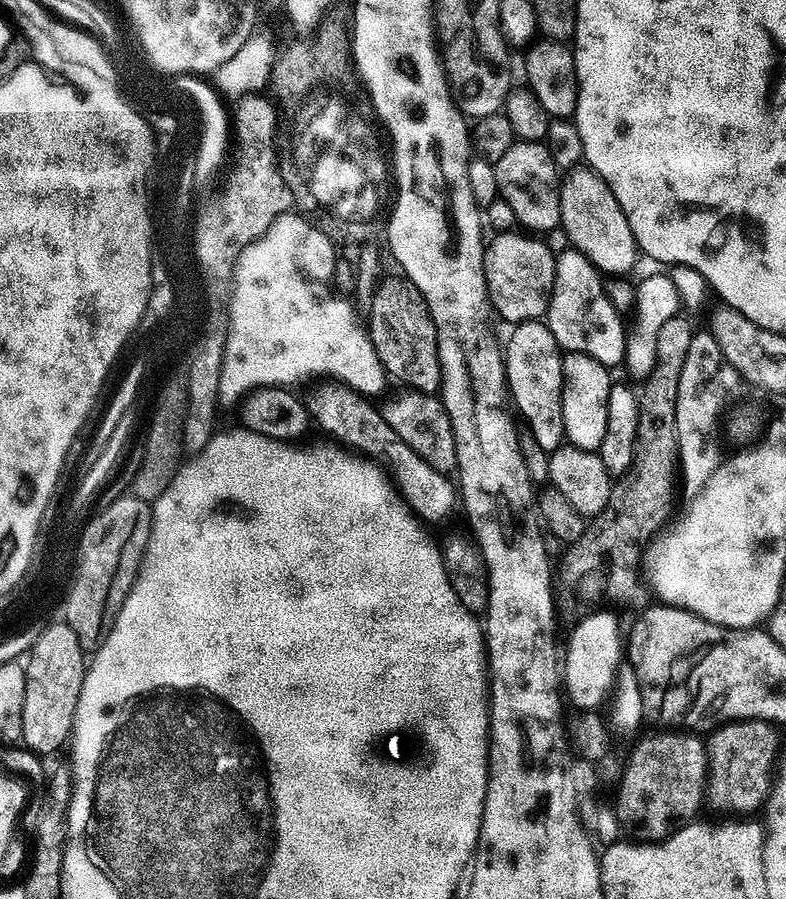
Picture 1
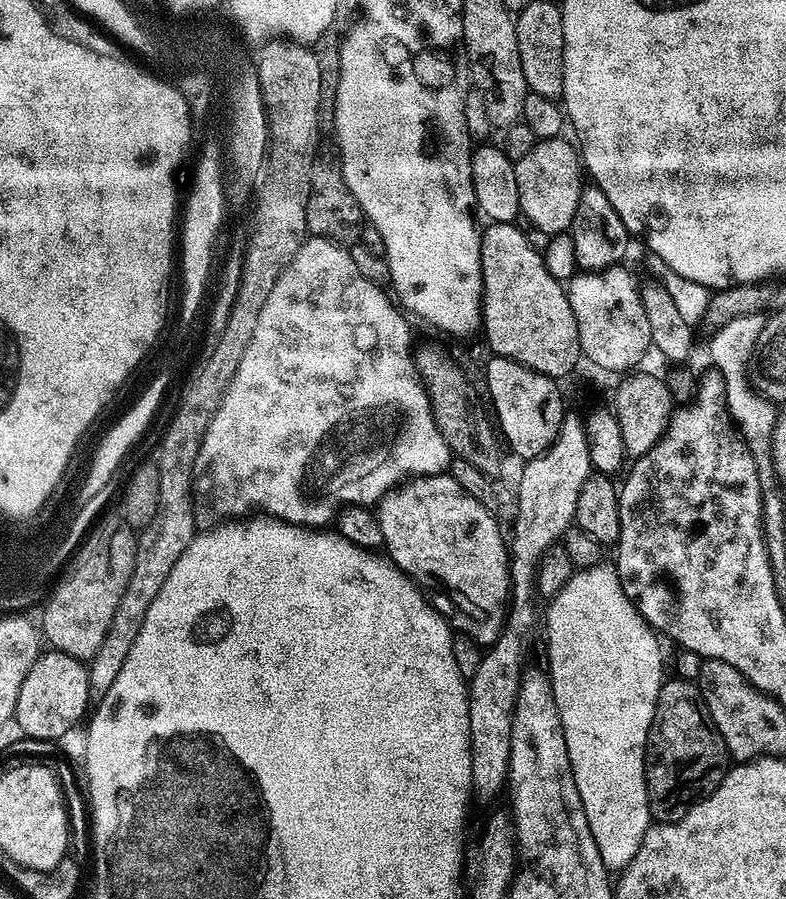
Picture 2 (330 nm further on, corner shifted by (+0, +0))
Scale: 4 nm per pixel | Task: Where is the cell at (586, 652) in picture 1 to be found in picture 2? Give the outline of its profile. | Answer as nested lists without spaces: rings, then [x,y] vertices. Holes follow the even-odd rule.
[[[601,562],[592,568],[581,568],[573,571],[572,576],[558,590],[558,594],[547,601],[548,604],[548,664],[546,671],[552,677],[554,702],[558,706],[558,714],[562,722],[562,730],[566,738],[566,750],[570,754],[570,766],[574,774],[574,786],[578,786],[578,798],[582,798],[582,810],[586,810],[586,822],[590,822],[590,834],[594,834],[594,842],[598,842],[598,854],[602,854],[602,862],[609,870],[623,870],[638,854],[638,846],[642,846],[642,838],[653,823],[648,809],[648,791],[644,777],[644,747],[648,745],[648,731],[652,728],[654,710],[658,702],[660,688],[664,685],[666,673],[664,663],[666,657],[658,652],[658,638],[651,624],[630,602],[626,590],[622,590],[622,582],[618,578],[615,567],[611,563]]]

